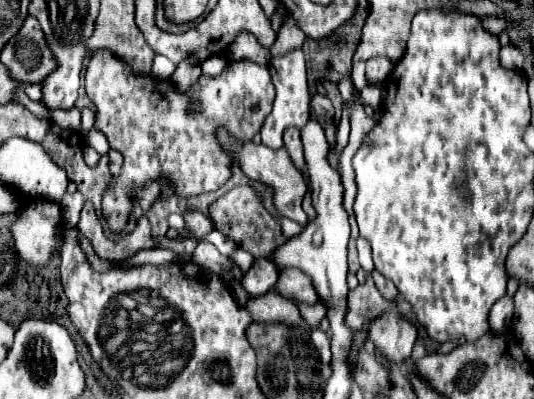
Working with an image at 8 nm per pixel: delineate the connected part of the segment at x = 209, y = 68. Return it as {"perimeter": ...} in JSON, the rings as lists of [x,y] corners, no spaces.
{"perimeter":[[[213,54],[213,56],[207,58],[207,62],[201,64],[201,70],[207,76],[217,76],[217,74],[221,74],[225,64],[227,64],[227,58],[223,54]]]}

